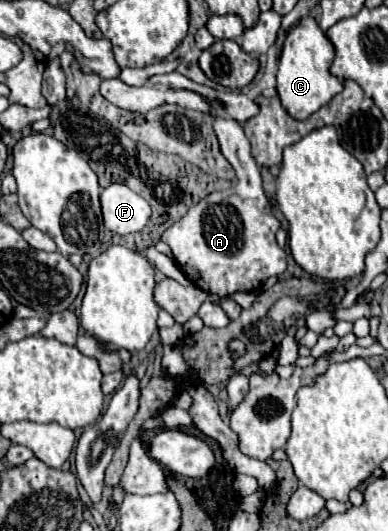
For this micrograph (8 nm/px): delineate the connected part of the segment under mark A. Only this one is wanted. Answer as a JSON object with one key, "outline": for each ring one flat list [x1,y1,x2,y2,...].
{"outline":[[217,115,213,119,213,129,221,143,221,153,237,173,237,181,227,191,203,197,181,221,173,223,163,233,161,241,171,247,185,277,203,291,219,297,233,295,237,291,255,293,269,277,279,277,287,269,287,253,275,241,275,233,281,223,271,213,271,205,263,193,261,169,251,157,243,125,231,117]]}

